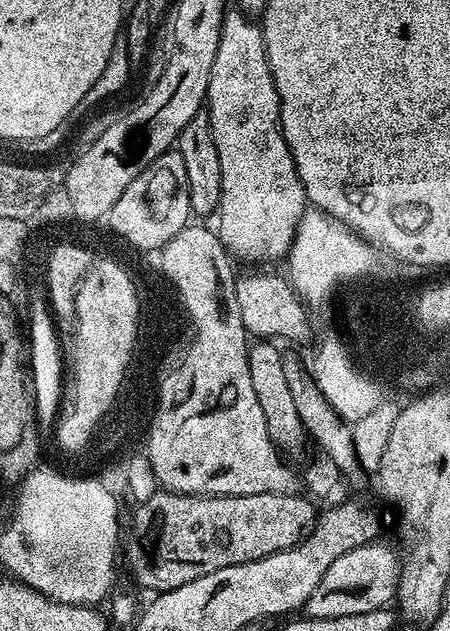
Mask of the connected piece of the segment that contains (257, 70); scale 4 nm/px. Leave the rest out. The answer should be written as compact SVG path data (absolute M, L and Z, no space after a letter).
M239 10L224 13L218 54L210 66L206 111L222 165L220 241L229 257L249 260L252 266L267 265L267 260L283 261L296 240L306 197L280 129L280 95L274 86L261 25Z

